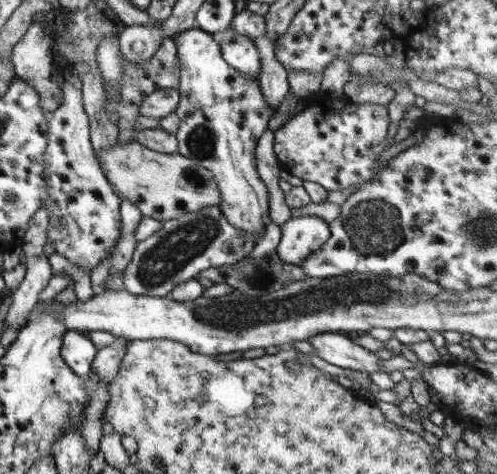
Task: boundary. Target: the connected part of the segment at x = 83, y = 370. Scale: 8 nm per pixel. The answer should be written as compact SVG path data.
M64 331L61 338L60 356L66 366L84 380L91 370L96 348L89 338L76 331Z

